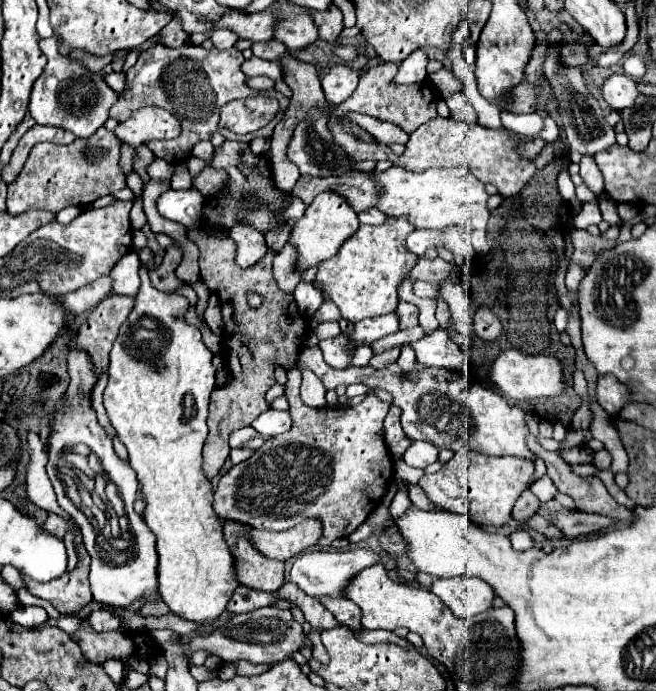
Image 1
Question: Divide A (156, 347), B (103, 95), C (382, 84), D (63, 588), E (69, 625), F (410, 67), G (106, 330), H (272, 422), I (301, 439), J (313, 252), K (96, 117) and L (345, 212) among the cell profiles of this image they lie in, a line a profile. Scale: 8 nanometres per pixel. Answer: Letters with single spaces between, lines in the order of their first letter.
A
B K
C
D
E
F
G
H
I
J L

